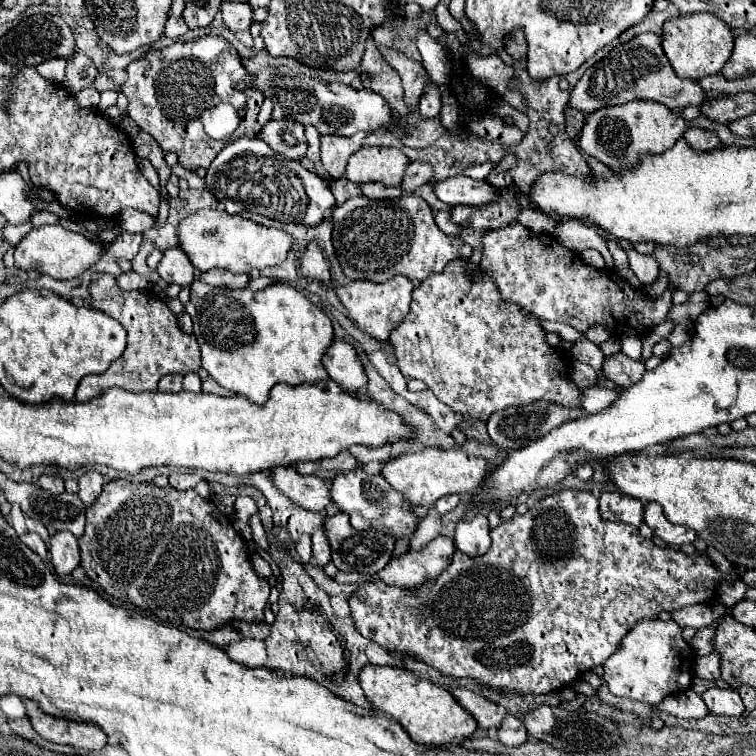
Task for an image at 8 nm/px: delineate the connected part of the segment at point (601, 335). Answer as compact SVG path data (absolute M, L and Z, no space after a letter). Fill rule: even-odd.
M592 327L592 329L588 329L586 339L592 341L592 343L596 343L596 345L600 345L600 343L604 343L604 341L608 339L608 335L610 335L610 333L608 333L604 327Z

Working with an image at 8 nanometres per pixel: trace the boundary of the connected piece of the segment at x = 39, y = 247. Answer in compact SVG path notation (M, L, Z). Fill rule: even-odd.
M44 225L44 227L34 227L18 245L14 251L16 267L24 271L38 271L38 273L48 273L54 279L74 279L82 275L88 267L98 263L98 259L106 253L106 245L94 239L88 239L84 233L78 231L68 231L60 225Z

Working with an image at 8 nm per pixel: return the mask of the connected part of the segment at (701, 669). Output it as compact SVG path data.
M710 653L710 655L698 657L696 663L694 663L694 677L708 679L708 681L718 681L720 679L718 653Z

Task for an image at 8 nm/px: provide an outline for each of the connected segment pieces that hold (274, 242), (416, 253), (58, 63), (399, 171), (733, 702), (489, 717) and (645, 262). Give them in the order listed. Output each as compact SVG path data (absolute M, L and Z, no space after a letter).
M200 209L190 213L178 223L178 247L188 255L190 263L198 271L210 271L214 267L232 273L250 273L252 269L264 269L278 265L286 259L292 237L280 229L262 227L240 215L228 215L226 211Z
M402 195L398 199L368 199L368 197L352 197L346 203L334 207L332 211L332 243L340 267L346 279L352 281L374 281L384 283L394 275L404 275L408 279L424 281L432 273L442 273L442 269L458 259L470 257L472 247L456 237L442 233L434 223L434 213L428 203L416 195Z
M52 59L52 61L44 61L44 65L38 65L36 67L38 73L50 81L50 83L56 83L60 85L62 79L64 79L64 69L66 69L66 61L64 59Z
M362 147L350 155L344 177L352 183L382 183L394 187L402 183L408 157L394 147Z
M712 687L704 693L704 703L710 713L726 715L726 717L740 717L744 713L744 703L734 689L720 689Z
M452 685L452 687L448 687L448 691L454 695L454 699L466 711L470 711L470 715L478 721L480 727L484 727L484 729L498 729L498 725L502 723L502 719L506 715L506 709L502 705L492 703L490 699L480 697L474 691L464 689L464 687Z
M634 249L628 253L628 259L630 259L630 269L636 273L636 277L640 279L640 283L644 285L650 285L654 283L654 279L658 277L660 269L658 269L658 263L652 259L652 257L646 257L646 255L640 255L636 253Z

